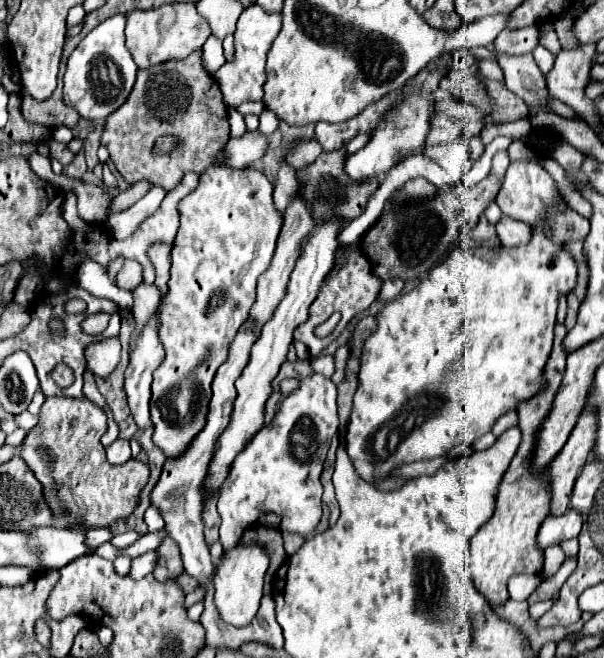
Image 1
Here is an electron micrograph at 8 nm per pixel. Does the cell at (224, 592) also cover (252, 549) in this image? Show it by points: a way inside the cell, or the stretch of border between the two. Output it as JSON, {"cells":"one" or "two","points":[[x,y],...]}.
{"cells":"one","points":[[238,570]]}

